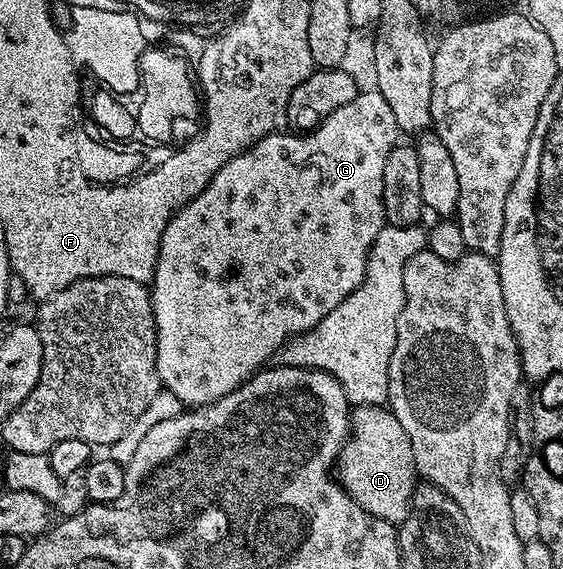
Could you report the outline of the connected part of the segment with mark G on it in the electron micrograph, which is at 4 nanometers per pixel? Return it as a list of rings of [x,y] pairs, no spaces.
[[[375,90],[358,91],[355,98],[351,98],[351,102],[347,102],[347,106],[339,106],[339,110],[332,112],[322,124],[314,128],[312,132],[304,134],[290,134],[288,131],[282,130],[274,132],[272,136],[264,136],[262,140],[254,140],[251,147],[240,152],[235,158],[231,158],[229,162],[214,174],[211,182],[207,182],[207,186],[195,198],[191,198],[191,202],[187,202],[182,208],[177,209],[173,213],[173,217],[167,222],[167,226],[163,232],[159,254],[157,255],[157,265],[155,266],[155,274],[151,281],[151,295],[153,297],[153,317],[155,318],[155,330],[157,331],[157,373],[161,379],[162,389],[171,394],[175,394],[175,398],[179,398],[182,406],[188,406],[190,409],[201,408],[204,404],[215,402],[219,398],[223,398],[227,394],[234,392],[236,388],[240,388],[242,384],[246,384],[249,377],[255,372],[261,371],[270,363],[269,360],[278,355],[281,349],[289,343],[295,336],[301,335],[302,332],[309,332],[317,327],[317,324],[327,315],[331,314],[331,310],[335,310],[335,306],[339,306],[339,302],[343,302],[356,290],[363,282],[365,271],[367,270],[367,258],[371,246],[375,242],[375,238],[379,238],[379,230],[383,230],[386,226],[385,211],[383,210],[383,166],[387,166],[387,154],[391,154],[391,150],[399,142],[399,129],[395,122],[395,113],[392,112],[387,98],[383,98],[383,94],[379,94]]]

